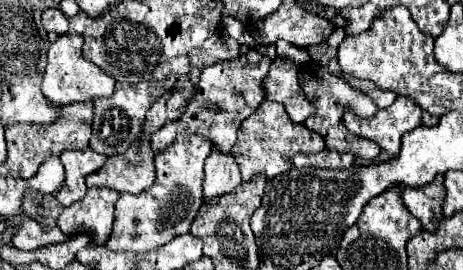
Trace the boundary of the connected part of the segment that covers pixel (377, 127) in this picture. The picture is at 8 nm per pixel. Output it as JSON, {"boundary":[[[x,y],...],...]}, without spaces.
{"boundary":[[[397,96],[389,108],[379,110],[371,118],[347,114],[343,122],[349,132],[375,140],[389,154],[389,158],[395,158],[399,156],[401,136],[421,124],[421,108],[409,96]]]}

